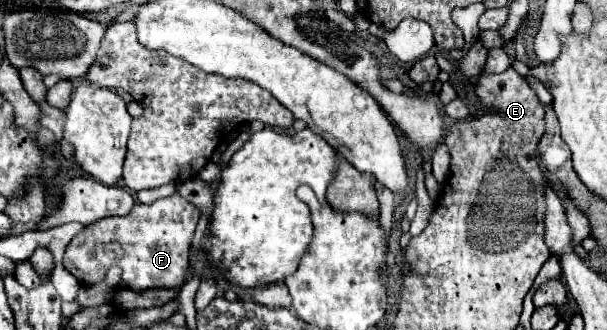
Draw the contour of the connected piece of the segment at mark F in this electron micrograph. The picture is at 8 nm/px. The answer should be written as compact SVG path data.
M177 192L173 196L161 198L153 204L135 204L133 210L127 216L121 218L105 218L97 220L89 226L85 226L67 246L65 256L63 256L63 266L83 284L97 284L105 278L105 272L109 264L119 264L123 268L123 284L129 284L131 280L131 290L143 292L151 286L165 286L165 288L175 288L183 282L185 272L187 272L187 256L189 256L189 246L195 234L195 226L199 220L199 210L187 202L183 196Z

